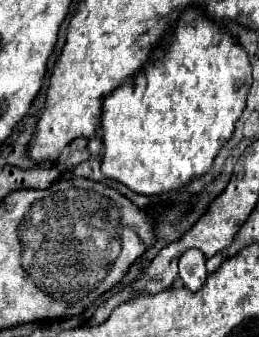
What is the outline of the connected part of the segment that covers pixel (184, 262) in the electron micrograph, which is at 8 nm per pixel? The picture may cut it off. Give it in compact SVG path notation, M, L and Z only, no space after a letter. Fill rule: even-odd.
M189 249L179 259L179 277L183 285L191 291L199 291L205 285L207 269L205 269L205 255L199 249Z

